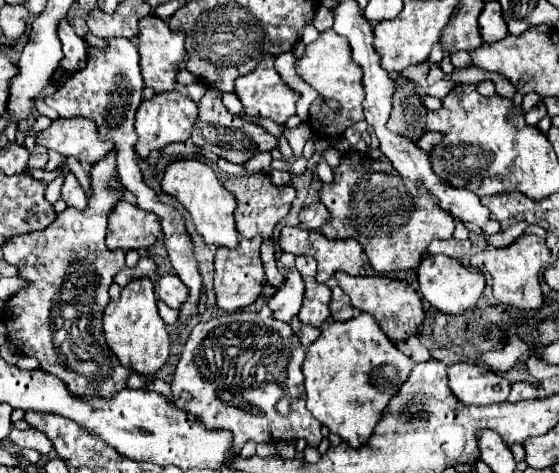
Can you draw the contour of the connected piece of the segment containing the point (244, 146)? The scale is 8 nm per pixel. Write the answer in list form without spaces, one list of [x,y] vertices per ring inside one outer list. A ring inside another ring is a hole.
[[[208,87],[204,97],[198,103],[198,121],[194,125],[190,141],[198,145],[208,159],[222,157],[230,163],[246,163],[252,155],[262,151],[272,151],[274,147],[278,147],[276,137],[272,137],[264,127],[244,121],[238,115],[232,115],[222,103],[222,91],[216,91],[214,87]],[[212,149],[218,149],[218,151],[212,151]]]

